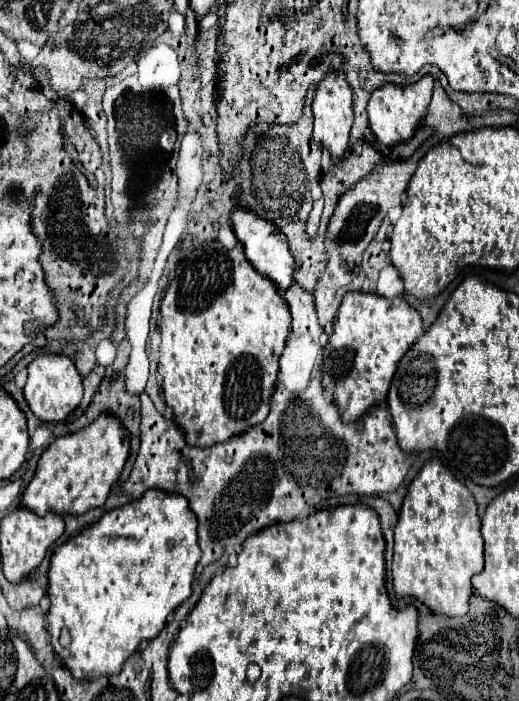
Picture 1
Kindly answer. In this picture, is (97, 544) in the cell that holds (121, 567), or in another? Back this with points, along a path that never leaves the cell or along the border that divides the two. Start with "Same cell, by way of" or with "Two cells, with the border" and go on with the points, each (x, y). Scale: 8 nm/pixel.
Same cell, by way of (120, 573)

